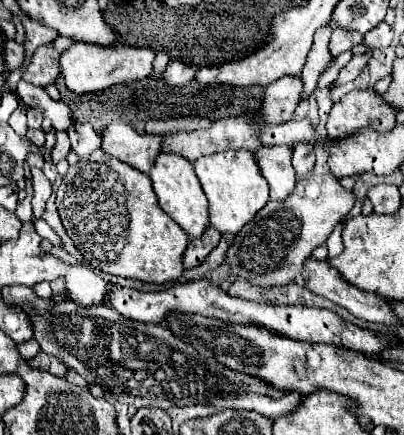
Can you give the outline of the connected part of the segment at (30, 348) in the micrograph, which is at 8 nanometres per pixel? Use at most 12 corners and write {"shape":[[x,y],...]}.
{"shape":[[35,340],[19,344],[17,350],[23,358],[31,360],[39,352]]}

